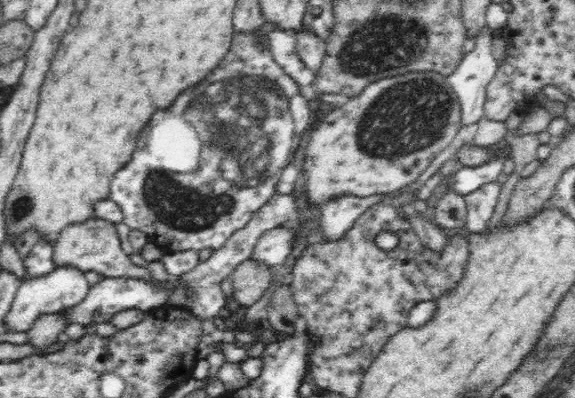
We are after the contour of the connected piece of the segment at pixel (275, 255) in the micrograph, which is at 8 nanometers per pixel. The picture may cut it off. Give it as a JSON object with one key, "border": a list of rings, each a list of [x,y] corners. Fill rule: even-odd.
{"border":[[[283,226],[275,227],[260,235],[248,258],[271,269],[278,269],[290,255],[293,243],[294,232],[291,229]]]}

